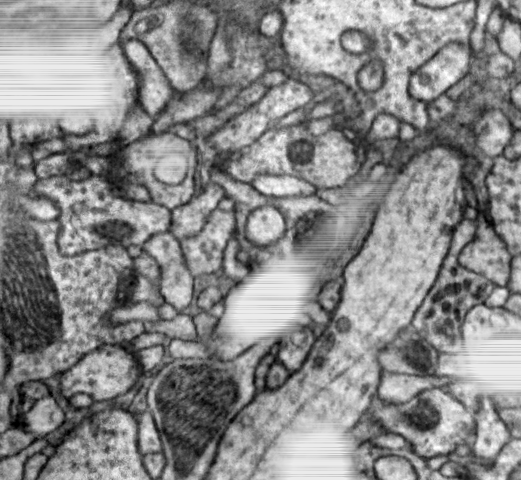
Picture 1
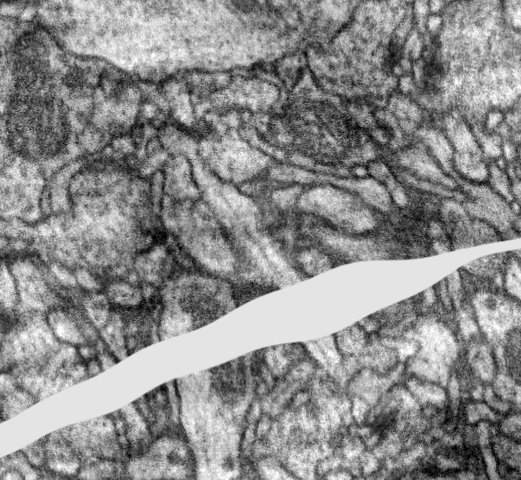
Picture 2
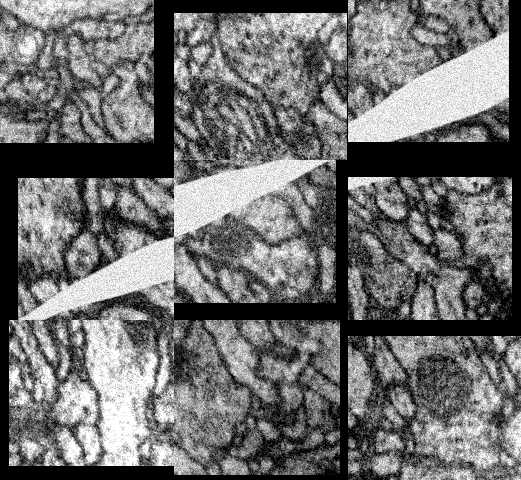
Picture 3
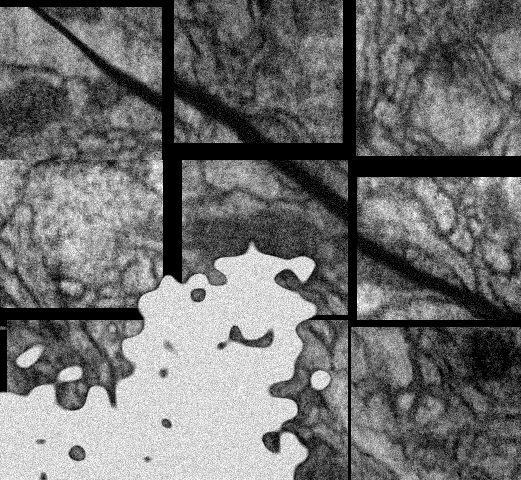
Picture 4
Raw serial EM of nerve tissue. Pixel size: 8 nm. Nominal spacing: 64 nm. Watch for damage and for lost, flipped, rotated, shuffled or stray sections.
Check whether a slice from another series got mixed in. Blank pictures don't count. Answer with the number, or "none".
1

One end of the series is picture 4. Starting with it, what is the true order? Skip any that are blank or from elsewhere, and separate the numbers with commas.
4, 3, 2

